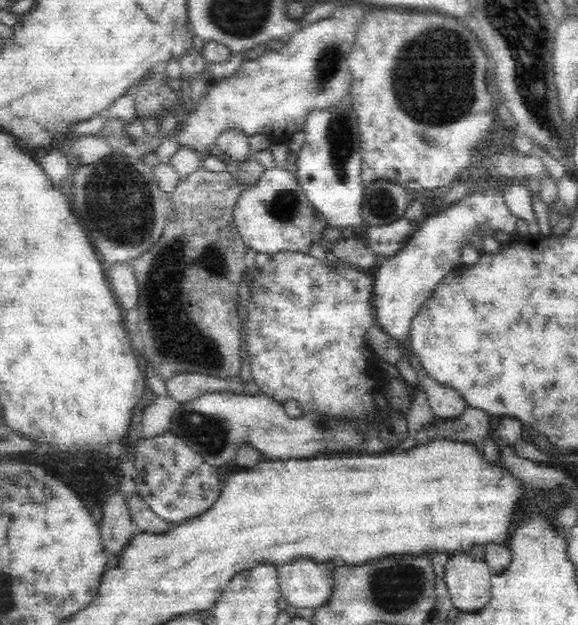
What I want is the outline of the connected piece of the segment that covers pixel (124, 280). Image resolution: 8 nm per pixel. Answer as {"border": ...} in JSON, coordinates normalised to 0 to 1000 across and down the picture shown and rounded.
{"border":[[[220,421],[190,426],[187,446],[211,493],[221,496],[240,491],[240,466],[244,464],[230,426]]]}

